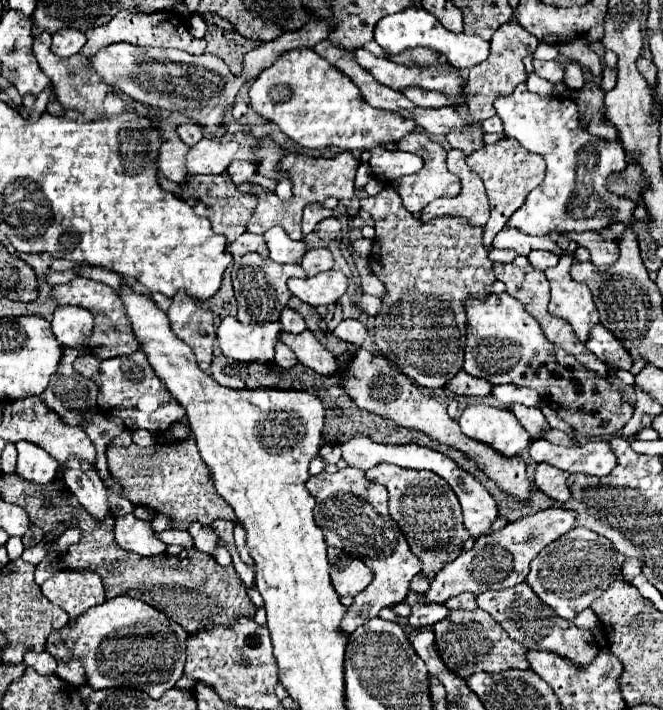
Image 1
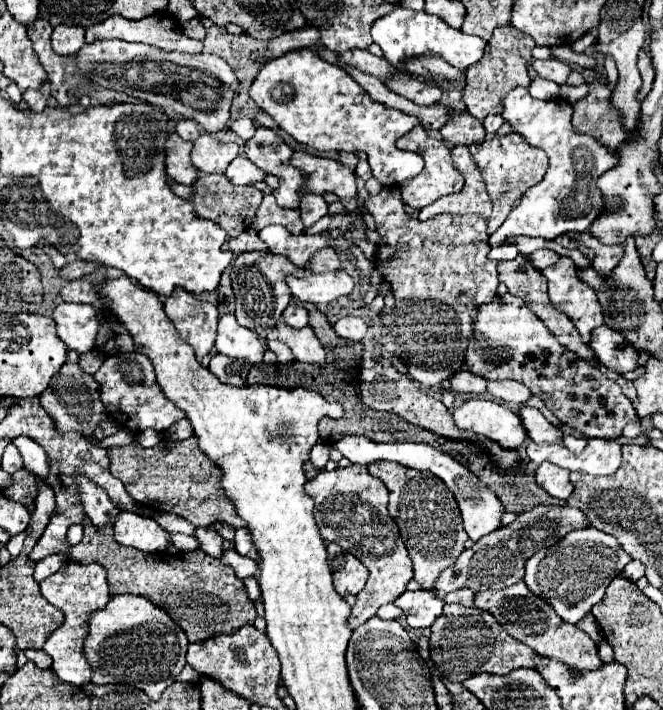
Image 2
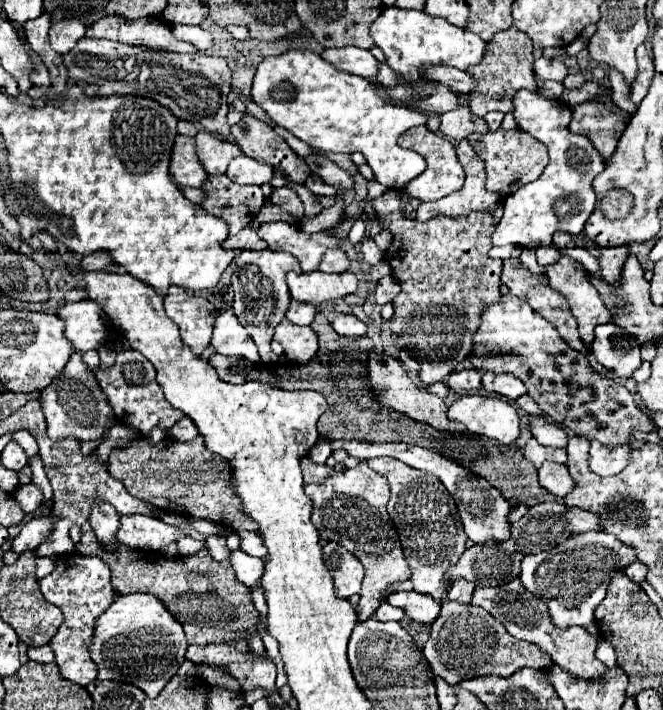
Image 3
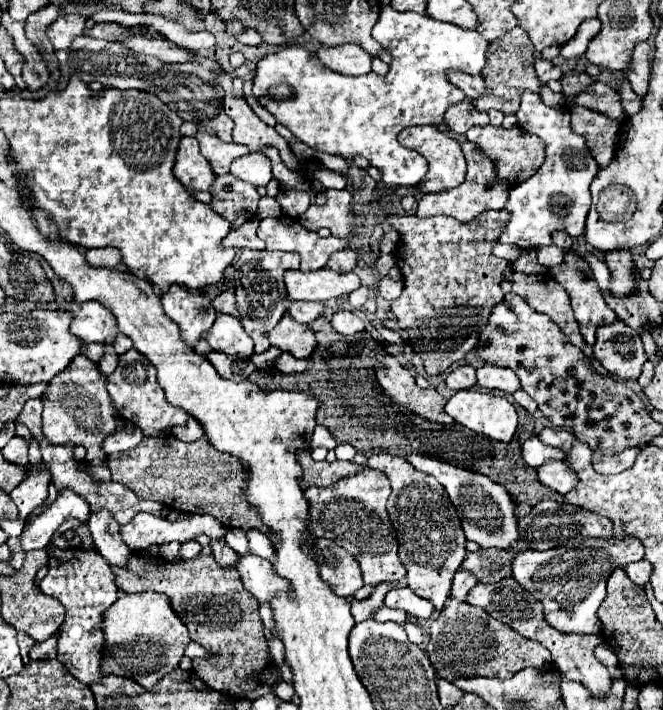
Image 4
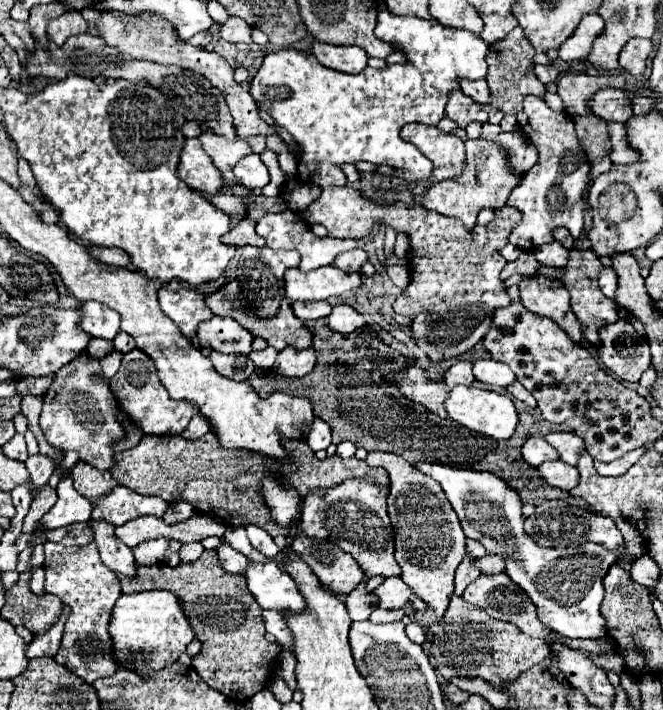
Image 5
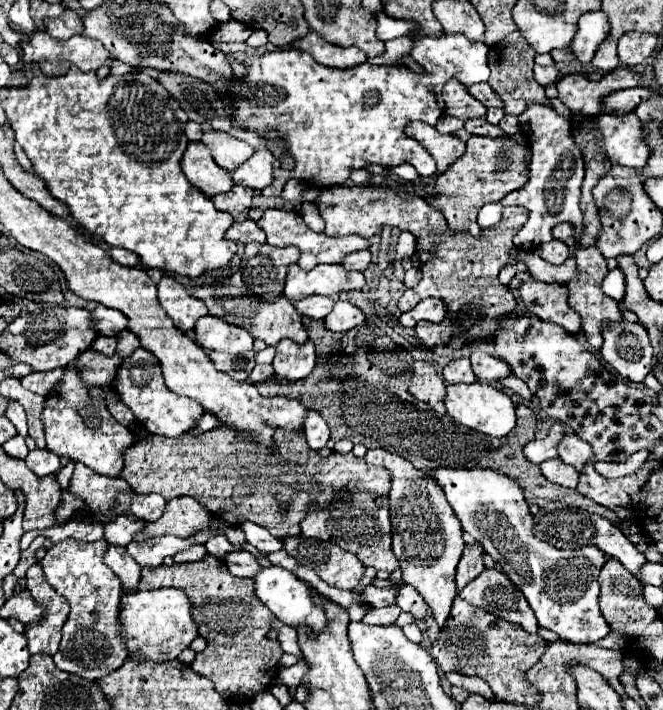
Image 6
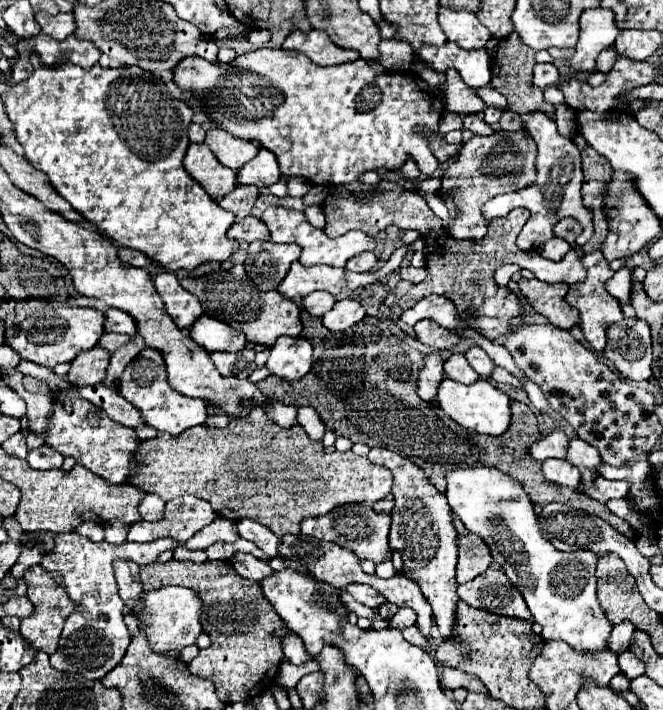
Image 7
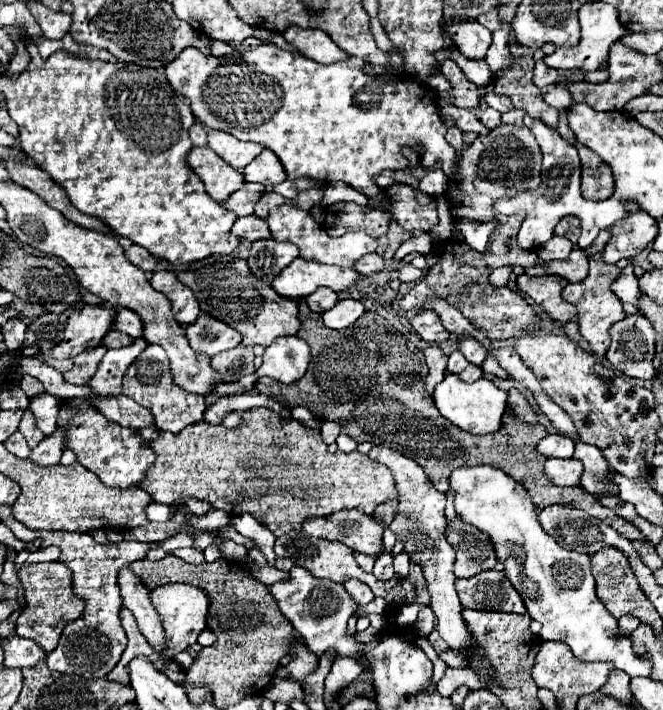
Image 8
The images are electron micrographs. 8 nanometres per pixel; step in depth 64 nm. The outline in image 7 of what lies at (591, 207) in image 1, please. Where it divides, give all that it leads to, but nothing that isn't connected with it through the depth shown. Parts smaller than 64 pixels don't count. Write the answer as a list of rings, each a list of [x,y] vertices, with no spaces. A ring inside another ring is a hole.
[[[534,112],[534,114],[524,114],[522,116],[524,130],[534,138],[538,146],[538,158],[536,158],[536,182],[524,190],[508,194],[498,195],[486,202],[482,213],[485,219],[490,222],[492,219],[507,215],[515,208],[528,208],[530,218],[524,224],[520,236],[518,236],[518,246],[520,250],[534,250],[532,246],[542,246],[554,236],[554,226],[558,220],[572,216],[580,222],[583,232],[576,239],[576,244],[583,246],[592,238],[594,234],[594,214],[590,208],[582,204],[580,198],[580,152],[574,146],[572,140],[564,138],[556,130],[556,122],[548,118],[546,114]]]

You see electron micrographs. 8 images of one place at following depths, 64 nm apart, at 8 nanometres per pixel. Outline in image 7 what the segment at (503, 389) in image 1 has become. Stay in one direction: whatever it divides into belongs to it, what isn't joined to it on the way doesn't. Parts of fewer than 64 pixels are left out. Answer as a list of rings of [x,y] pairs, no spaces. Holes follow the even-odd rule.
[[[472,346],[472,348],[468,348],[468,352],[466,352],[464,356],[468,358],[470,366],[472,366],[482,378],[488,378],[488,376],[490,376],[490,372],[492,372],[492,368],[494,368],[494,362],[490,360],[490,356],[488,356],[482,348]]]

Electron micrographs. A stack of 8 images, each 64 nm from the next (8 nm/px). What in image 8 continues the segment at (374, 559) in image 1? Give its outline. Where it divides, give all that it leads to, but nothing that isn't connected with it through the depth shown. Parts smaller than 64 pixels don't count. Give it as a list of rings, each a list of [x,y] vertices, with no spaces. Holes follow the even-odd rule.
[[[342,510],[322,518],[308,518],[302,530],[316,538],[338,540],[348,548],[370,556],[380,552],[384,532],[376,522],[372,522],[372,516],[360,514],[360,510]]]

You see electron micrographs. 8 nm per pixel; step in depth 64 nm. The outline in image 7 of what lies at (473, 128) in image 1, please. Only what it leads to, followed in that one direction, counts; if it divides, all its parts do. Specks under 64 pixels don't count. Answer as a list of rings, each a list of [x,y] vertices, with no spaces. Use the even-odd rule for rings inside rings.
[[[454,68],[446,70],[446,86],[442,90],[446,110],[456,114],[476,114],[482,112],[486,106],[476,92],[464,84],[460,74]]]

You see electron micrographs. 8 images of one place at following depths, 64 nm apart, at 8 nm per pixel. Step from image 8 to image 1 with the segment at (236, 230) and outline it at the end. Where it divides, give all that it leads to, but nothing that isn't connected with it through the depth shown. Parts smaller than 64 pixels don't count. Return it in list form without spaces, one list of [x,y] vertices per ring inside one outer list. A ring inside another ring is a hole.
[[[244,232],[240,238],[236,238],[232,244],[228,244],[226,250],[232,256],[244,256],[248,252],[258,252],[264,258],[268,256],[268,248],[266,248],[264,238],[258,236],[258,234],[252,234],[252,232]]]

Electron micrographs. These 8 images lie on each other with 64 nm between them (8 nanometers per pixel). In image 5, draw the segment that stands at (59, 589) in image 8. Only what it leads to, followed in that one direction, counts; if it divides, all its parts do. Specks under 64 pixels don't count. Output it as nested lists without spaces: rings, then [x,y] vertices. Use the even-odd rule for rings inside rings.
[[[32,568],[30,570],[30,588],[36,596],[44,594],[44,568]],[[66,610],[62,612],[62,616],[58,616],[58,620],[44,632],[44,634],[34,634],[34,640],[28,646],[26,656],[28,658],[38,658],[38,656],[56,656],[60,640],[62,640],[62,628],[66,622]]]

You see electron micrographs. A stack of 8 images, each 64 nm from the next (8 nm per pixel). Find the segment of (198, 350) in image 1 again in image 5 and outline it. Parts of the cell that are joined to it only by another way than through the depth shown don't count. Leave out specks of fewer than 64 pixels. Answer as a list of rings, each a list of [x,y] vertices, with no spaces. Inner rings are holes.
[[[172,280],[158,290],[158,302],[162,306],[162,312],[172,318],[180,332],[188,338],[196,334],[196,328],[202,320],[208,320],[212,316],[210,308],[204,304],[202,294],[184,288],[178,280]]]

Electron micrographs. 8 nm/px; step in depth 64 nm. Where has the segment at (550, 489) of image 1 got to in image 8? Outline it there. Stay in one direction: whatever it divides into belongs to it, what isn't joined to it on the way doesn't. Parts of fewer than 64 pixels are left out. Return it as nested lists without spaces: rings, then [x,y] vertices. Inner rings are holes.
[[[548,458],[546,460],[546,476],[558,486],[578,486],[584,466],[576,458]]]

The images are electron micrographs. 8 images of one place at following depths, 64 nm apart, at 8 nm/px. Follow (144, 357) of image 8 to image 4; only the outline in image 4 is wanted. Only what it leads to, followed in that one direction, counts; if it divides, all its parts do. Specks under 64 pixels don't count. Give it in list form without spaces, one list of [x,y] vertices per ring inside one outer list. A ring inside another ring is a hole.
[[[128,350],[126,354],[120,356],[118,368],[114,370],[112,376],[108,376],[108,394],[112,398],[112,402],[116,404],[118,412],[134,422],[138,428],[142,428],[142,432],[146,436],[158,436],[158,434],[168,434],[172,428],[184,424],[190,414],[184,412],[178,406],[172,406],[166,396],[164,390],[160,388],[158,380],[156,380],[156,368],[148,362],[148,358],[144,358],[144,354],[140,354],[138,350]]]

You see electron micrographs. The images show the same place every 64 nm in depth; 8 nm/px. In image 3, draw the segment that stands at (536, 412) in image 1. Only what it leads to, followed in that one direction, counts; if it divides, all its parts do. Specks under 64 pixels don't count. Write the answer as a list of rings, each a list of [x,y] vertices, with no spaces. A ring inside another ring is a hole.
[[[530,416],[530,430],[532,436],[544,444],[544,446],[554,446],[554,448],[566,448],[568,444],[568,432],[556,424],[548,424],[546,420],[538,416]]]

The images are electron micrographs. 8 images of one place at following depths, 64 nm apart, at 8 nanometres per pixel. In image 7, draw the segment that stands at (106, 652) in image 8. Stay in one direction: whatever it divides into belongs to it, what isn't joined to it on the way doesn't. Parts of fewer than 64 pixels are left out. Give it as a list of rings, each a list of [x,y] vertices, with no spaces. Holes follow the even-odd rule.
[[[76,532],[70,534],[56,534],[54,536],[54,552],[42,560],[42,566],[60,578],[60,584],[66,586],[70,598],[78,602],[78,610],[68,616],[64,630],[60,634],[58,650],[50,656],[50,664],[56,670],[76,672],[88,680],[102,680],[116,664],[120,664],[128,644],[130,634],[124,626],[124,602],[118,596],[118,586],[114,578],[114,560],[126,558],[134,560],[136,564],[152,564],[156,562],[156,556],[162,550],[174,550],[176,540],[162,538],[148,544],[138,542],[122,542],[122,544],[110,544],[110,542],[92,542],[86,536],[80,536]]]

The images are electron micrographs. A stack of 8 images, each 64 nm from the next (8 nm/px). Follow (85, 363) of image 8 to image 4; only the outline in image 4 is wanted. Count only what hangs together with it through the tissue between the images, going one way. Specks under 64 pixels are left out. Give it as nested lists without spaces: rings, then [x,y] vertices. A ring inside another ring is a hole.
[[[110,346],[108,348],[108,352],[106,352],[106,356],[102,358],[102,372],[108,376],[108,374],[112,374],[114,370],[116,370],[116,366],[118,366],[118,354],[116,352],[112,352],[114,348]]]

